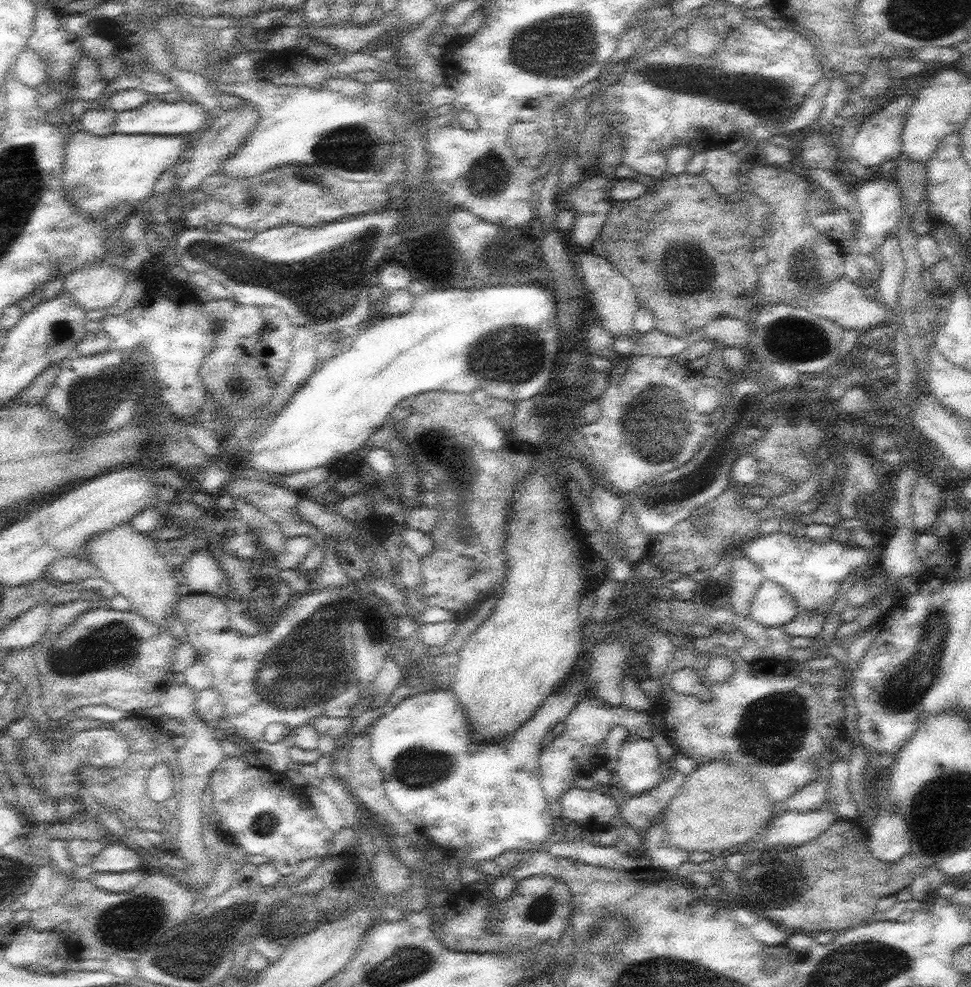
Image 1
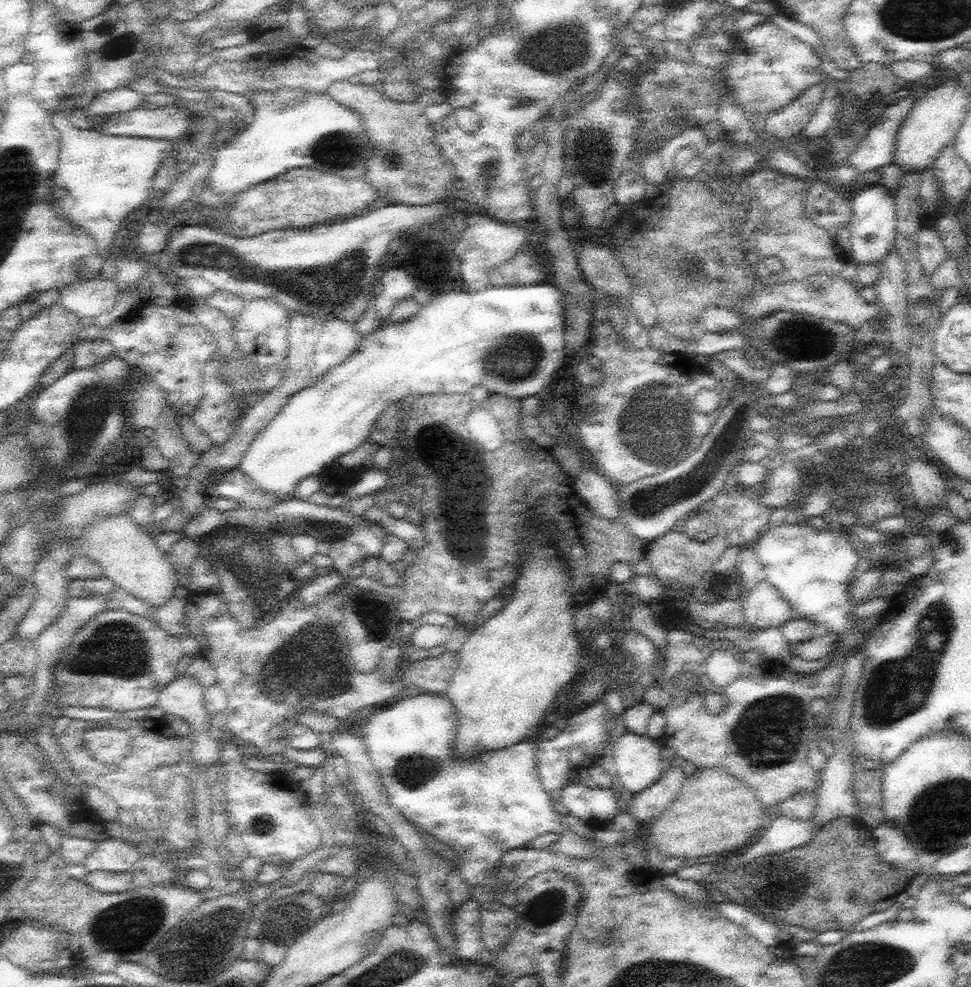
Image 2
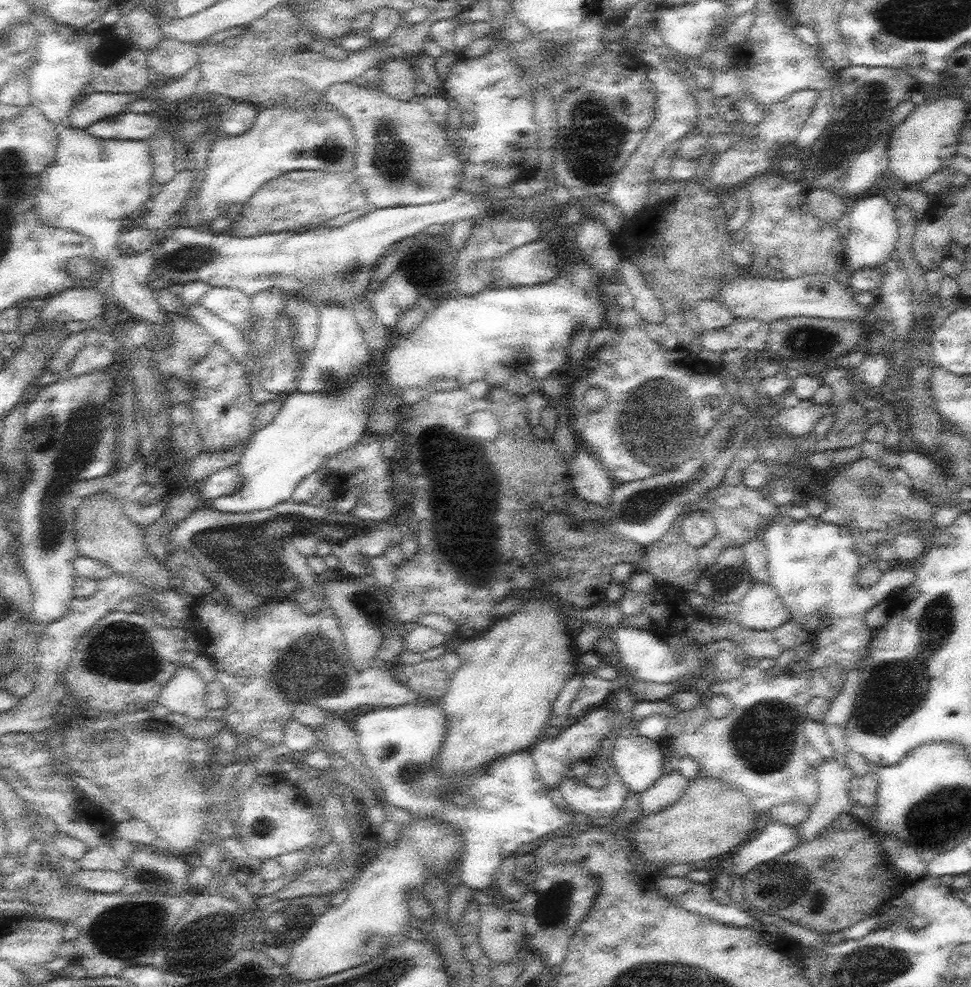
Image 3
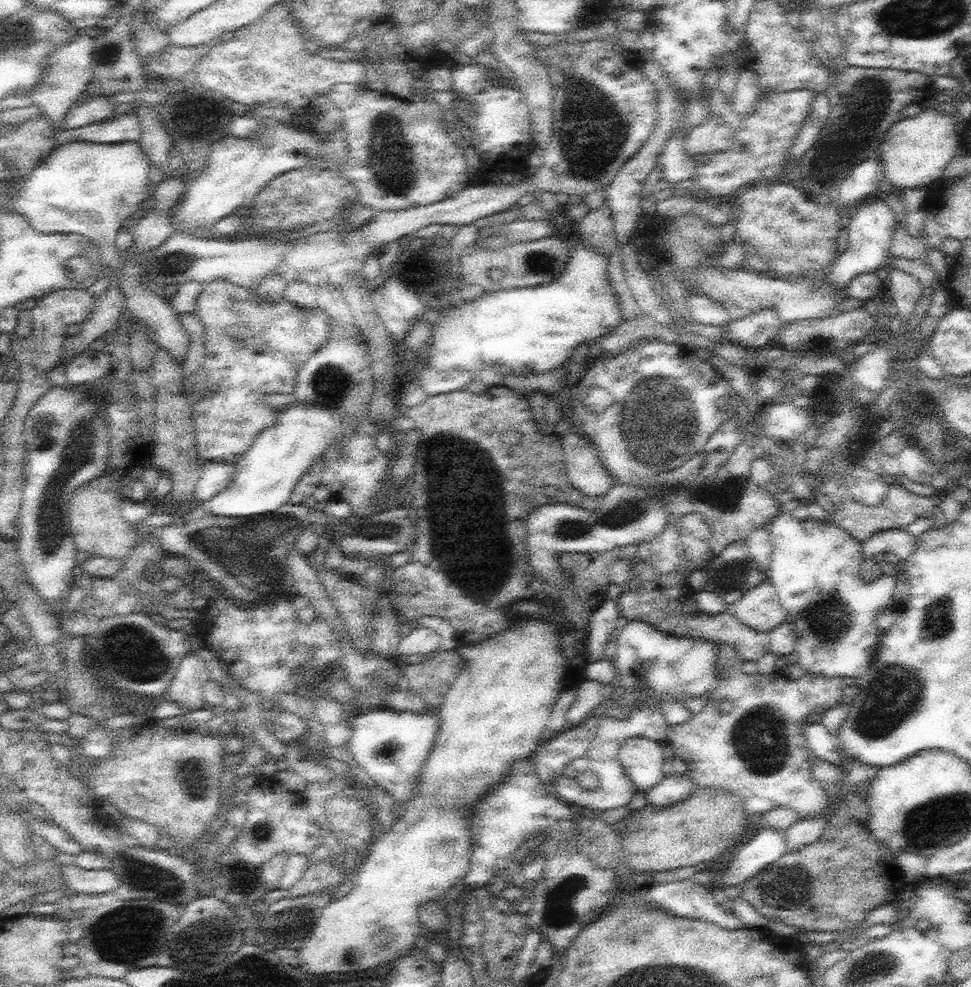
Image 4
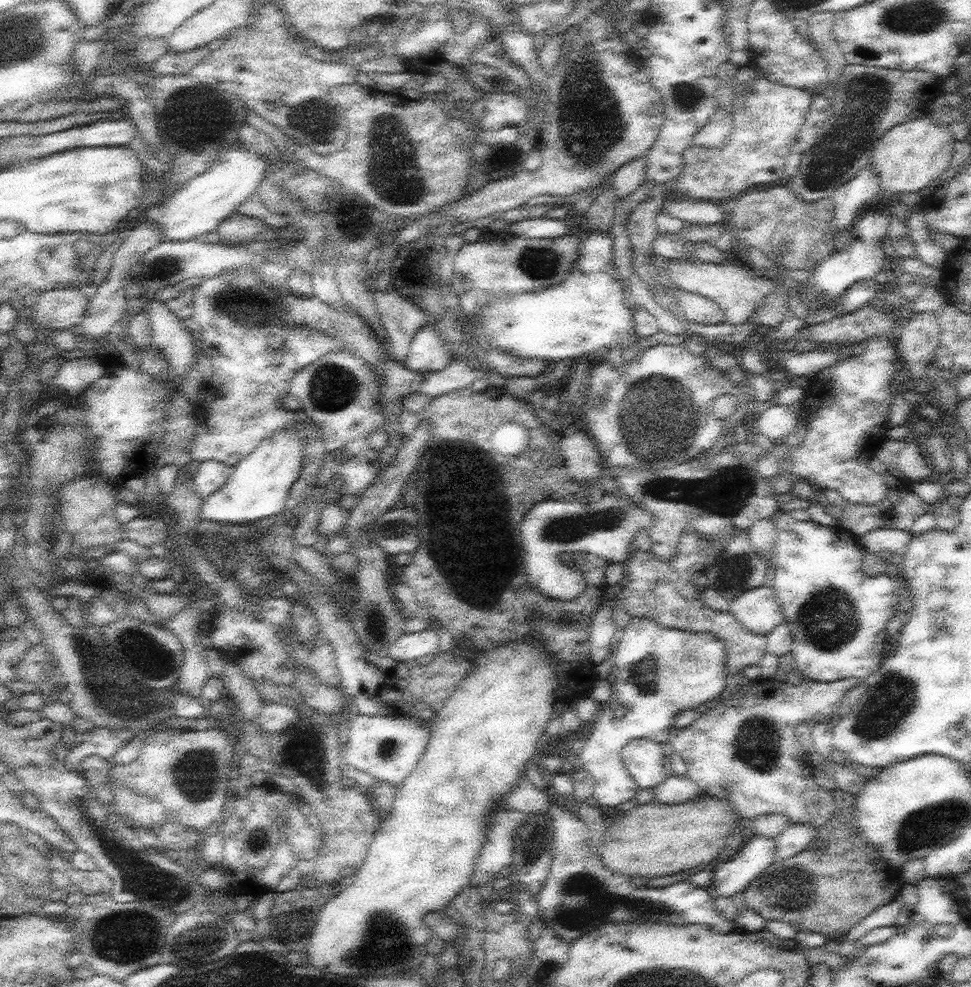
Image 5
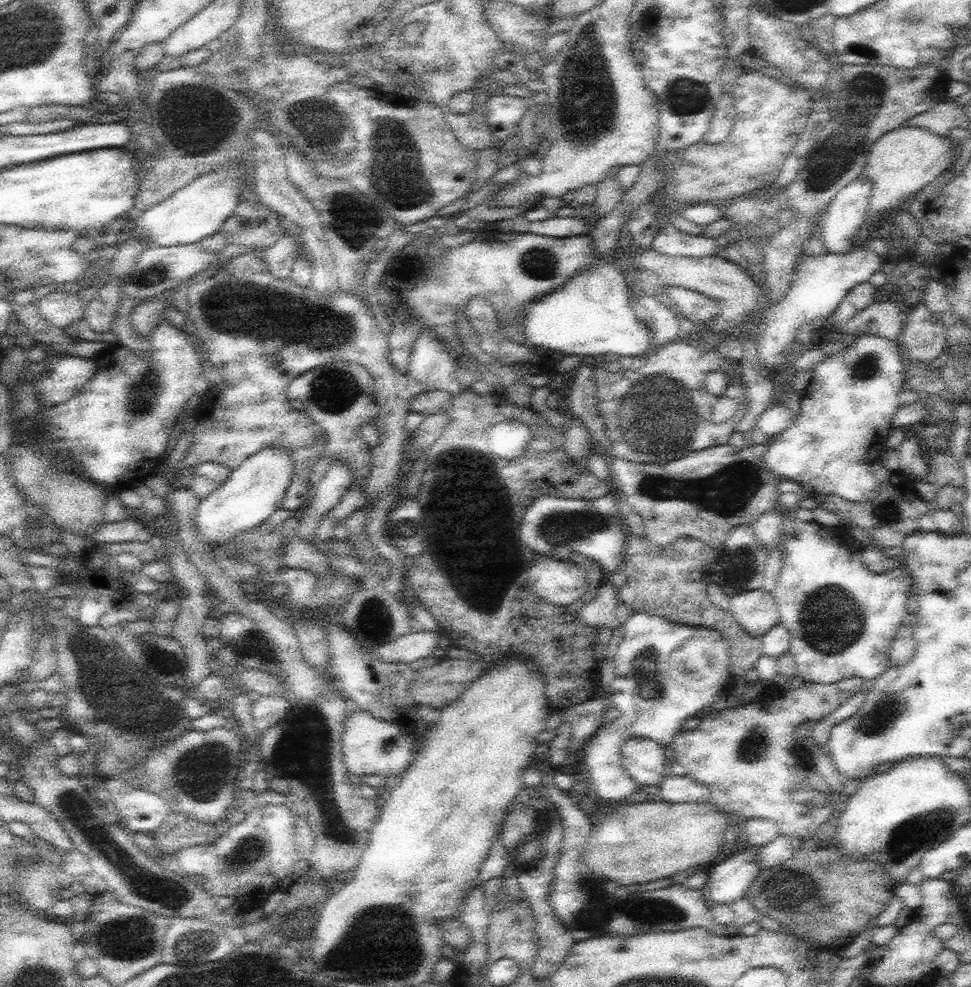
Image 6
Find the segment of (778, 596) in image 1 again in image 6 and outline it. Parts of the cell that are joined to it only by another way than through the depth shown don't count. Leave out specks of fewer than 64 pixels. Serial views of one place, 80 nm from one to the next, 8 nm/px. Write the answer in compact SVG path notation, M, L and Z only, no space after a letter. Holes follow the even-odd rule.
M762 588L729 600L729 610L750 637L762 637L781 621L775 596Z

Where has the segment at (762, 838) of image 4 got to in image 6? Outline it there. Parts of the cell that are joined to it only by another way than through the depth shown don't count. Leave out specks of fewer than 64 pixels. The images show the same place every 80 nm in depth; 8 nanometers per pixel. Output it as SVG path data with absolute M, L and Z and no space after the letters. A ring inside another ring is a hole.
M746 847L744 851L715 865L709 872L705 885L708 902L731 905L735 900L745 896L750 885L763 868L757 861L759 847Z

